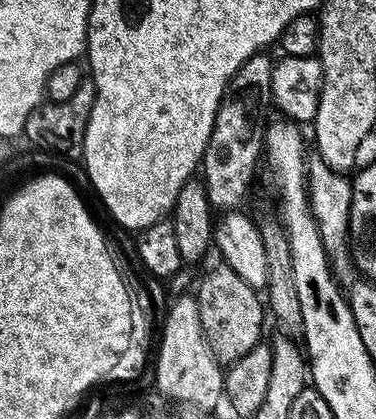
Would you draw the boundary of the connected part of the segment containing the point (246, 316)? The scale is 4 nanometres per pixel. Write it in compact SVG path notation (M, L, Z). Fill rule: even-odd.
M222 263L216 265L216 269L209 270L200 281L198 278L193 296L197 303L197 311L201 315L205 339L219 364L226 367L260 344L265 305L257 290L249 287L249 283L245 283L245 279L237 275L237 271Z

